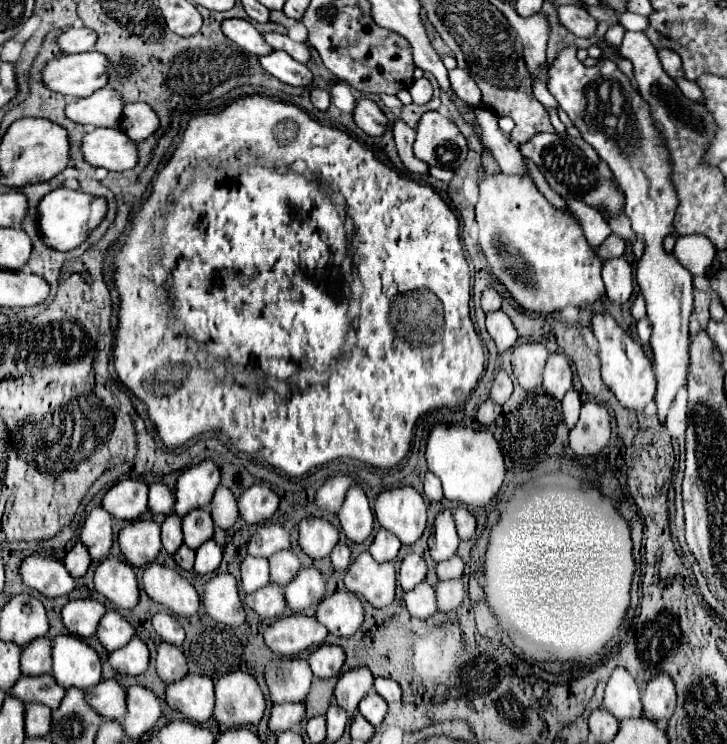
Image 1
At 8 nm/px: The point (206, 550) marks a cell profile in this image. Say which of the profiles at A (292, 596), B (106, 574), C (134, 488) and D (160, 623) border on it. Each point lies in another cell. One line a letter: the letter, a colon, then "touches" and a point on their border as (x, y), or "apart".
A: apart
B: apart
C: apart
D: apart

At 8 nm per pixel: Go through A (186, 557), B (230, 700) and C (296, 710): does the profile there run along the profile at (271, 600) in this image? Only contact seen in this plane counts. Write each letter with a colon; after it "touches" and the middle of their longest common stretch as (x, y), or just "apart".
A: apart
B: apart
C: apart

